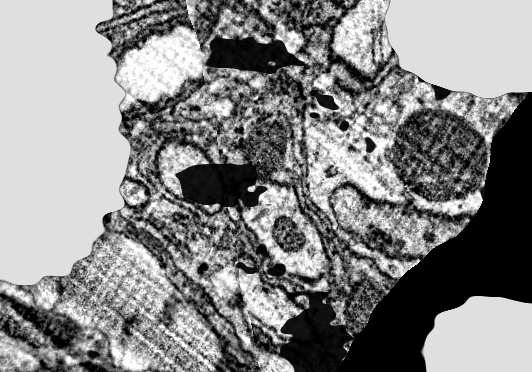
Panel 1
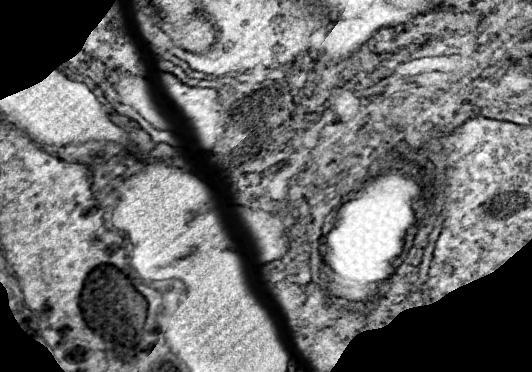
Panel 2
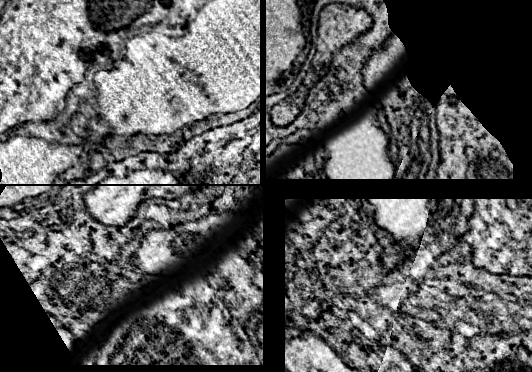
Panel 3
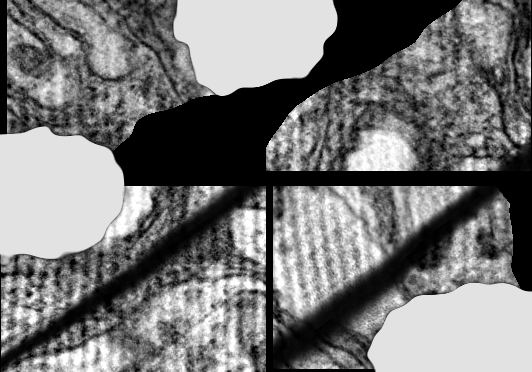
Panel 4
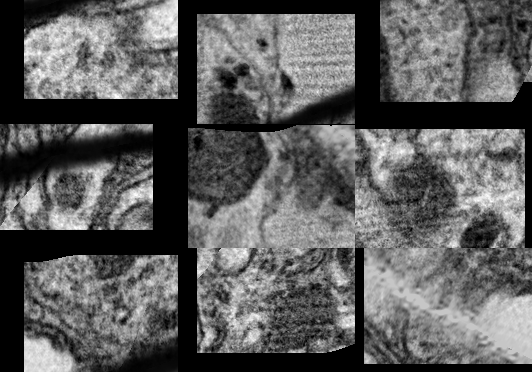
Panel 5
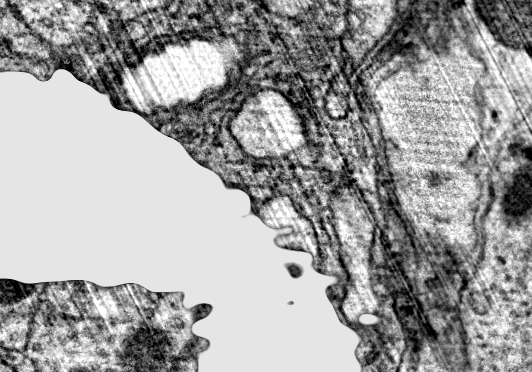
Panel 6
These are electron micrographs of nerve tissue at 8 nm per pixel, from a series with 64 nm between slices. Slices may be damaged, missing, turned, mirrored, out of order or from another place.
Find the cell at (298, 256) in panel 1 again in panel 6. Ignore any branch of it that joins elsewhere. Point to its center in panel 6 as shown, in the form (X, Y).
(286, 242)

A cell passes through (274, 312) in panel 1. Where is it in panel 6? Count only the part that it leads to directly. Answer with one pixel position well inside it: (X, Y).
(353, 221)

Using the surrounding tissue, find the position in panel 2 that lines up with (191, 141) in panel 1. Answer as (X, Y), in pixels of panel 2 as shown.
(277, 228)

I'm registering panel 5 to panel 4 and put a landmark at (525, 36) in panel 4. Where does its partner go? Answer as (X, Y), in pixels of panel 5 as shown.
(343, 199)

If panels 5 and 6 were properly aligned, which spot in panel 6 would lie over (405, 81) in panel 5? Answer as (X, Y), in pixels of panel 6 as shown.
(527, 358)

